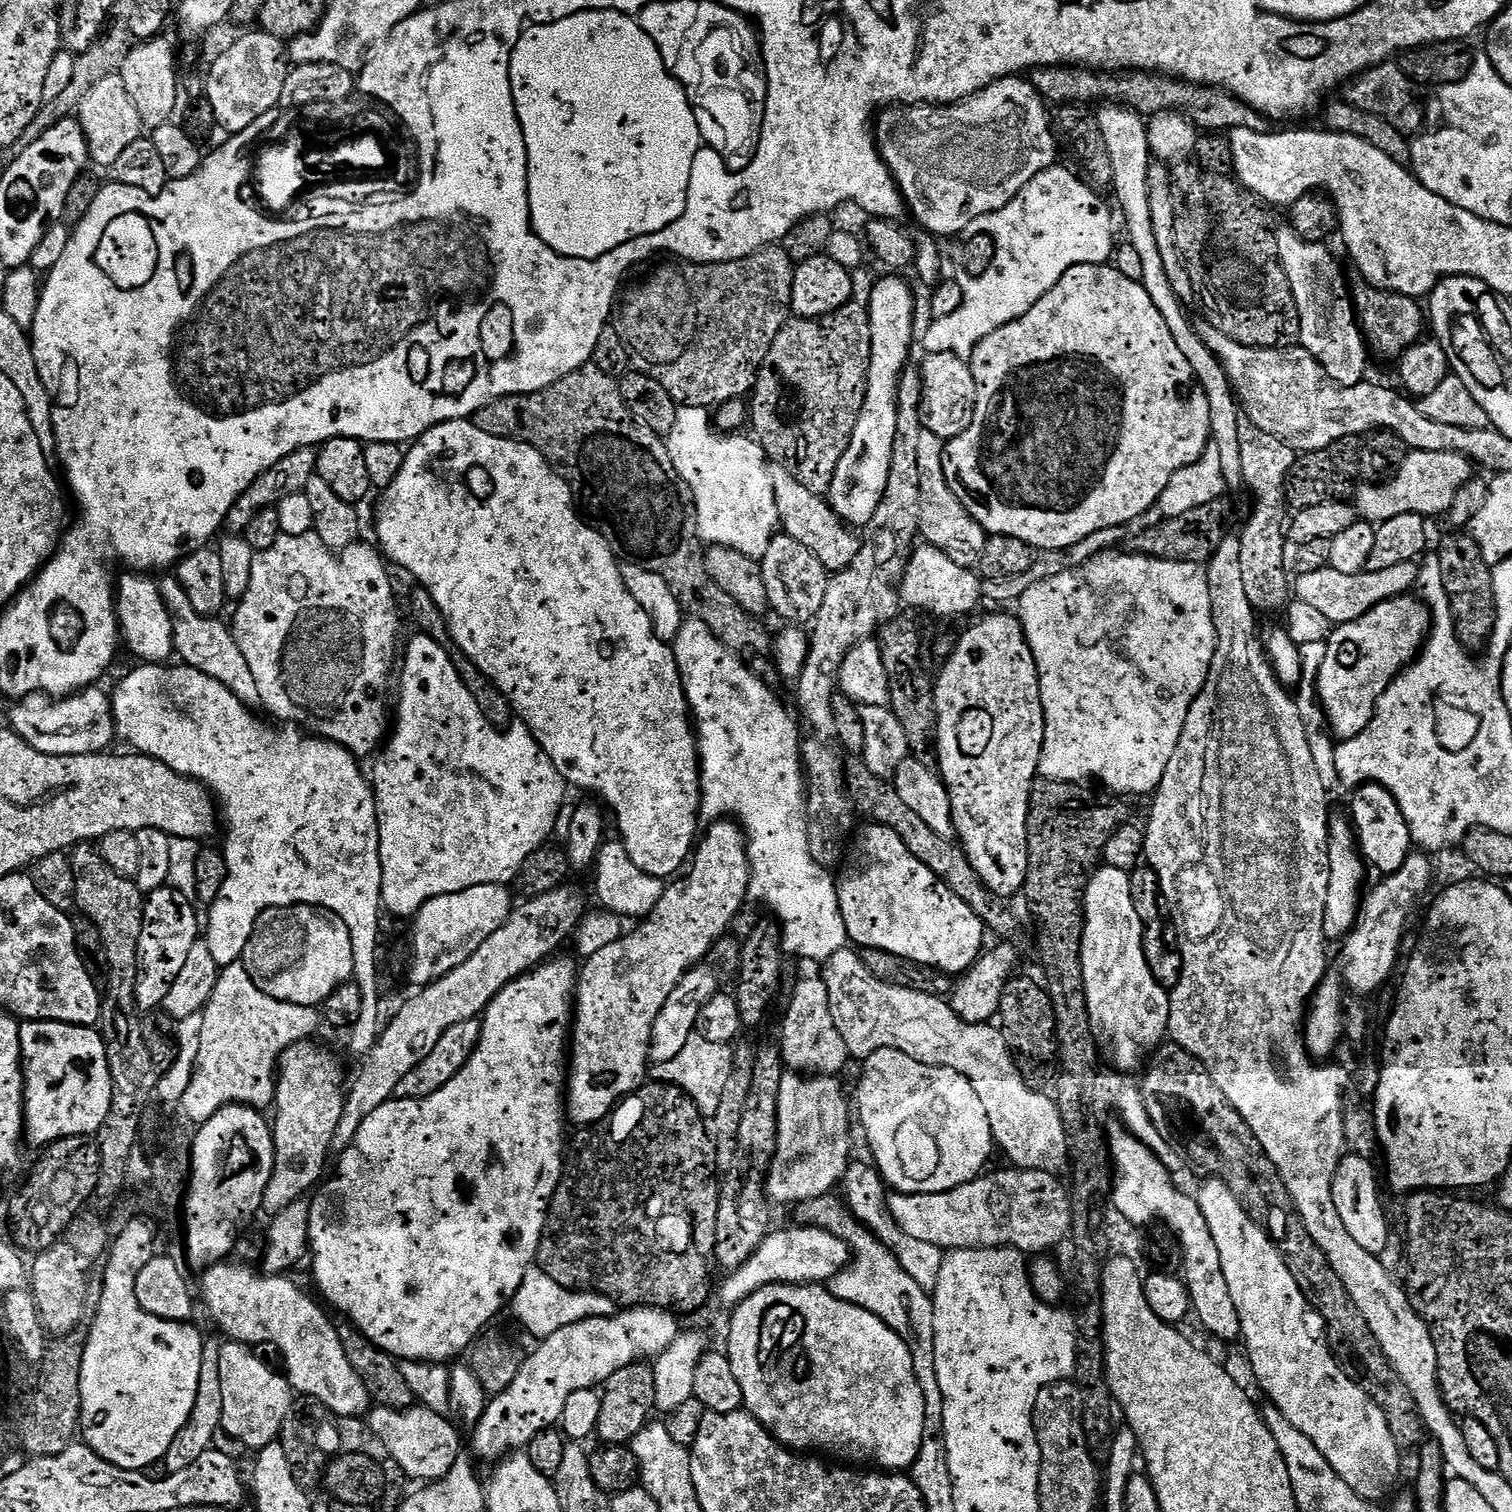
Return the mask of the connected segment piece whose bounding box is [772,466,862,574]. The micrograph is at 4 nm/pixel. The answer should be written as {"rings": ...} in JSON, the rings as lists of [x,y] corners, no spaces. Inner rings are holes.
{"rings":[[[779,466],[772,468],[772,481],[780,515],[779,527],[783,535],[794,538],[794,542],[802,542],[802,546],[806,546],[806,550],[815,554],[829,573],[842,572],[852,565],[862,543],[861,537],[858,538],[852,533],[855,531],[841,520],[828,505],[827,499],[823,495],[806,490],[806,486],[802,486],[802,482],[794,478],[794,474]]]}

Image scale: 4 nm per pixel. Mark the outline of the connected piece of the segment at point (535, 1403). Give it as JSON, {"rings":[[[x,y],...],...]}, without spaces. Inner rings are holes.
{"rings":[[[629,1308],[627,1310],[617,1311],[614,1316],[592,1316],[589,1320],[583,1320],[582,1322],[574,1322],[574,1326],[562,1326],[562,1330],[558,1330],[558,1334],[550,1334],[543,1337],[539,1341],[540,1344],[531,1353],[530,1351],[525,1355],[524,1365],[518,1370],[518,1378],[514,1378],[514,1382],[510,1382],[510,1386],[506,1386],[506,1390],[495,1393],[485,1403],[484,1413],[482,1418],[471,1429],[472,1432],[472,1448],[481,1456],[484,1460],[492,1460],[491,1462],[499,1461],[501,1458],[507,1457],[513,1450],[527,1449],[528,1443],[534,1438],[534,1434],[538,1434],[542,1430],[559,1425],[562,1418],[562,1409],[566,1406],[566,1402],[570,1398],[570,1394],[574,1394],[578,1390],[586,1390],[587,1388],[596,1388],[597,1386],[604,1386],[612,1374],[616,1374],[618,1370],[622,1370],[623,1367],[630,1366],[631,1364],[647,1361],[649,1358],[656,1358],[661,1352],[666,1351],[670,1347],[682,1332],[682,1326],[680,1326],[679,1320],[673,1313],[664,1311],[663,1308]]]}

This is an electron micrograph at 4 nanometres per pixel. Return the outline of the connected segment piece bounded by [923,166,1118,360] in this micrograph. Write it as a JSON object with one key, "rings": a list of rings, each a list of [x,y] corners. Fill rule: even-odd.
{"rings":[[[1053,166],[1026,182],[1023,190],[1002,210],[978,218],[974,228],[977,233],[989,236],[996,244],[996,257],[986,274],[975,277],[972,284],[963,285],[962,306],[946,318],[935,318],[924,332],[924,352],[928,354],[954,354],[968,360],[972,352],[994,330],[1022,318],[1042,299],[1074,266],[1083,264],[1106,264],[1113,259],[1118,239],[1112,233],[1112,212],[1093,185],[1085,182],[1075,171]]]}

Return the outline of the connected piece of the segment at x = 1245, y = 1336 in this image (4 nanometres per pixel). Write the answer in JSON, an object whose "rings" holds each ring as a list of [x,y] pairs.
{"rings":[[[1208,1178],[1198,1191],[1200,1209],[1210,1226],[1210,1234],[1218,1245],[1218,1254],[1222,1257],[1222,1270],[1226,1273],[1226,1283],[1230,1285],[1230,1294],[1234,1298],[1234,1306],[1238,1310],[1238,1322],[1242,1345],[1248,1351],[1248,1360],[1252,1363],[1252,1372],[1258,1383],[1264,1387],[1267,1399],[1334,1466],[1334,1470],[1363,1500],[1383,1501],[1383,1496],[1396,1484],[1400,1476],[1401,1449],[1396,1447],[1390,1434],[1390,1426],[1386,1426],[1386,1418],[1382,1418],[1382,1410],[1360,1384],[1356,1384],[1341,1369],[1340,1364],[1332,1357],[1332,1349],[1328,1347],[1328,1331],[1324,1328],[1324,1320],[1312,1308],[1312,1304],[1298,1290],[1298,1282],[1294,1282],[1294,1274],[1286,1266],[1282,1254],[1276,1249],[1267,1232],[1255,1224],[1245,1210],[1243,1202],[1235,1196],[1230,1185],[1219,1178]]]}

